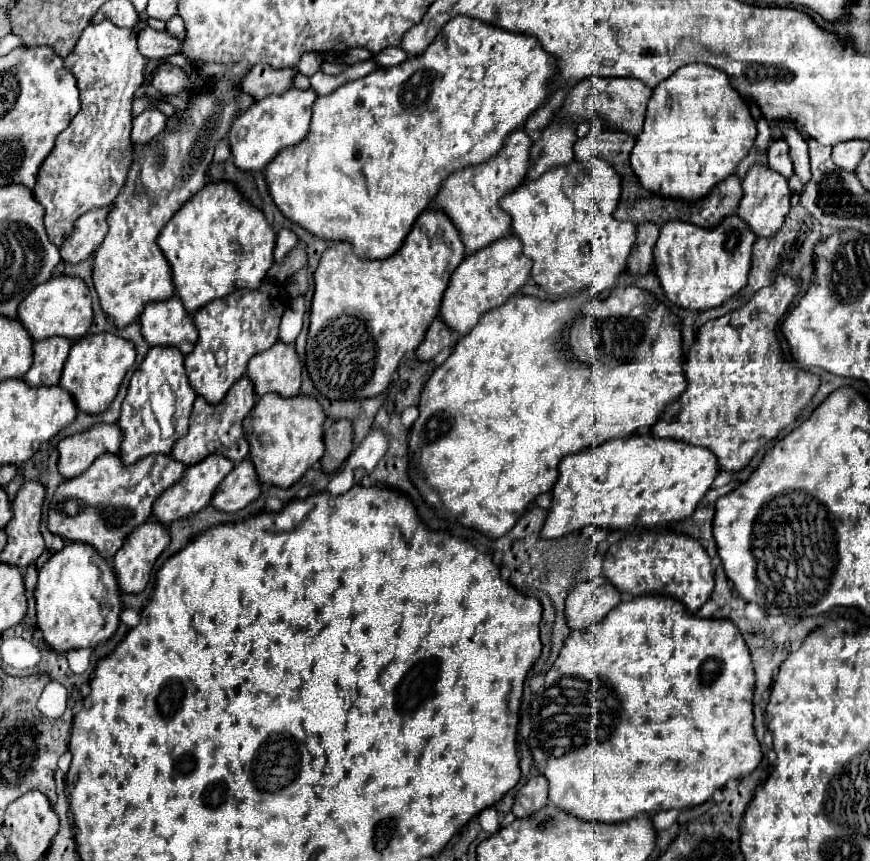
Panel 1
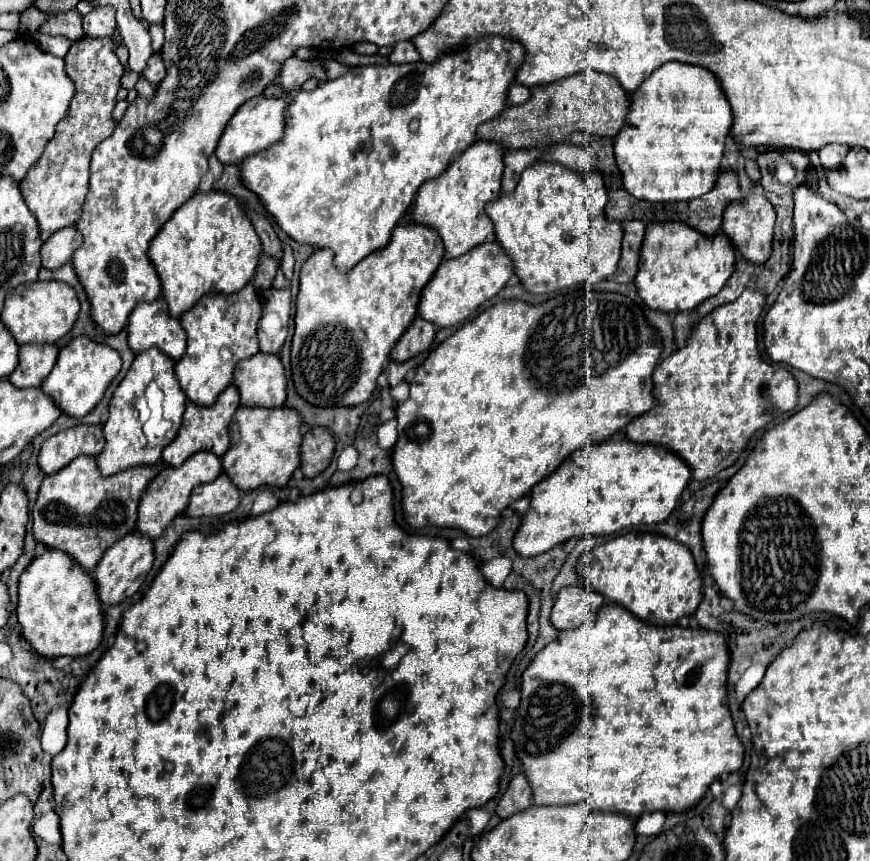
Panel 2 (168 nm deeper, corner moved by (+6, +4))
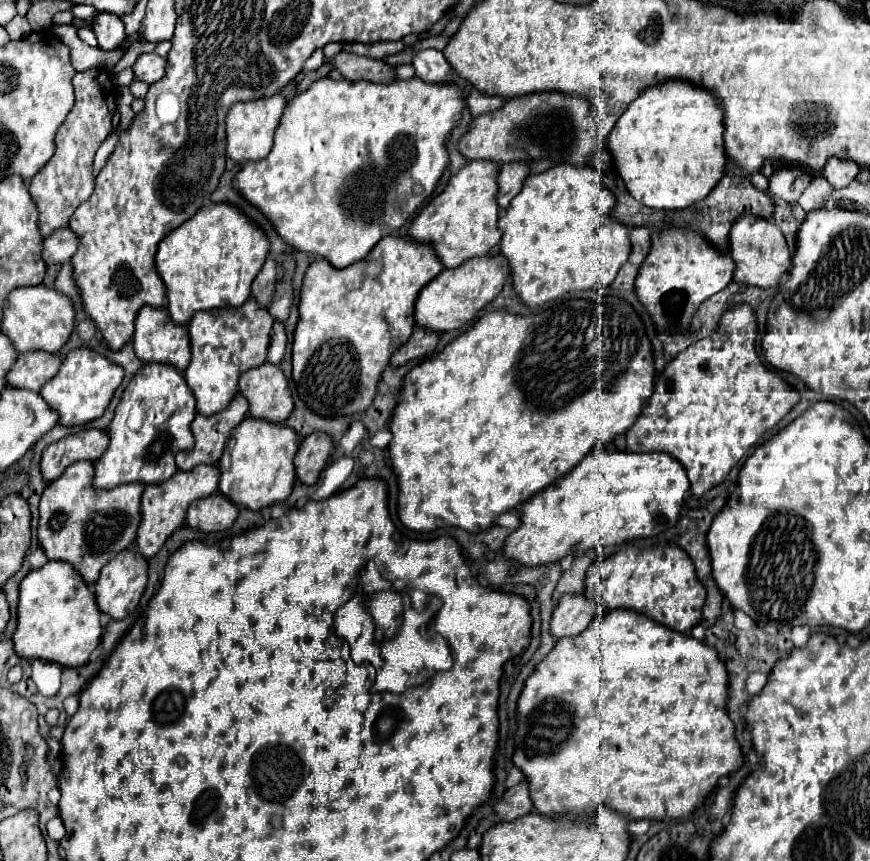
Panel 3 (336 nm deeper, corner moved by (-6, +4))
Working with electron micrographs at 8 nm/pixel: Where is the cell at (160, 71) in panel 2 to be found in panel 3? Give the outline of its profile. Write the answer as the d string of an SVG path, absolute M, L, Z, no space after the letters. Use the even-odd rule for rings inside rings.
M150 52L150 54L140 54L138 60L134 62L132 70L134 70L134 78L142 80L146 84L154 84L164 76L164 68L166 68L166 60L160 58L158 54Z

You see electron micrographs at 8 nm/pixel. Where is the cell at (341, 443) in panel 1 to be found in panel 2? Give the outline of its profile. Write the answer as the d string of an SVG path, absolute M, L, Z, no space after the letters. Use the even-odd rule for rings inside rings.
M310 428L302 440L302 472L306 478L314 478L324 472L334 456L336 440L328 428Z

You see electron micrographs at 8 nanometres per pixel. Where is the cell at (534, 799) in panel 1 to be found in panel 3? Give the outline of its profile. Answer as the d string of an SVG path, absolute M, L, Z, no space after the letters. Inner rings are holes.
M520 782L518 786L504 792L504 796L494 804L494 814L498 820L516 820L524 814L530 814L534 810L528 782Z

